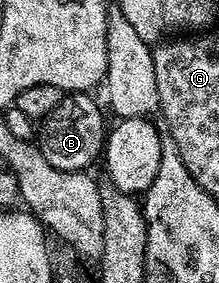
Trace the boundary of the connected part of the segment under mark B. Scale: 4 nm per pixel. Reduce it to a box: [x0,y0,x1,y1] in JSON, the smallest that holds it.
[35,92,107,172]

